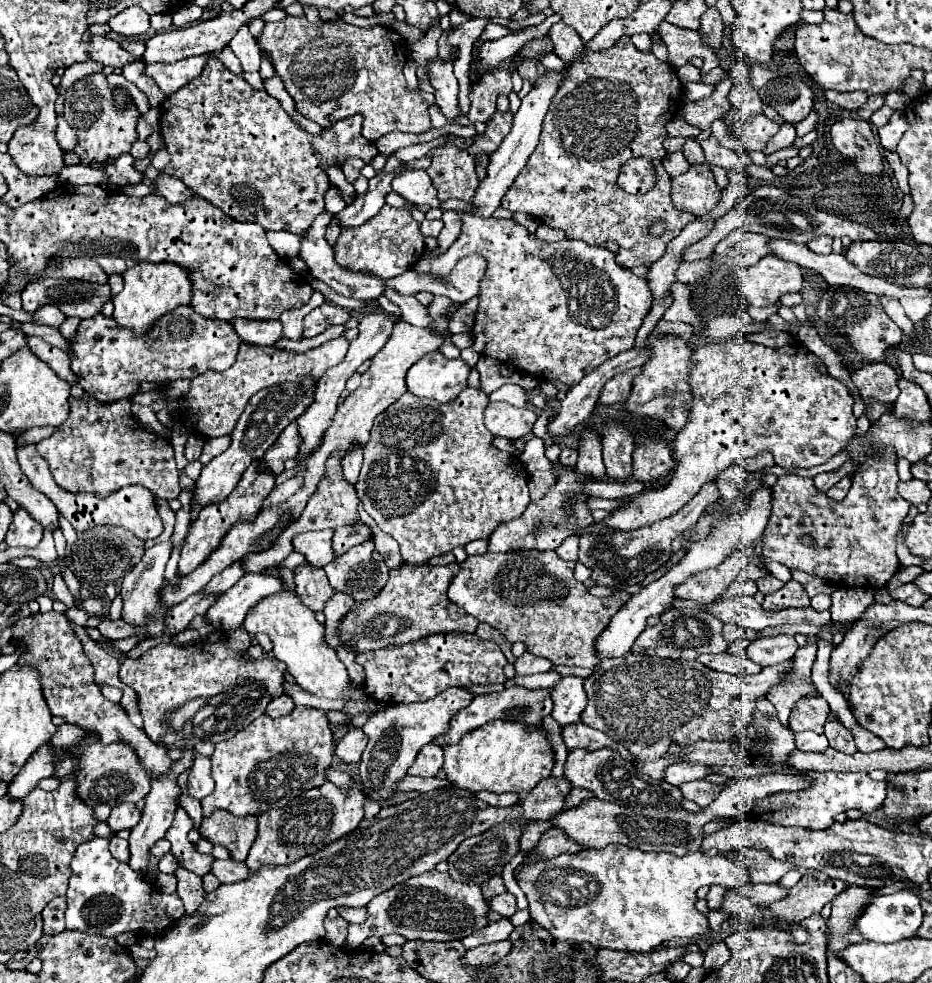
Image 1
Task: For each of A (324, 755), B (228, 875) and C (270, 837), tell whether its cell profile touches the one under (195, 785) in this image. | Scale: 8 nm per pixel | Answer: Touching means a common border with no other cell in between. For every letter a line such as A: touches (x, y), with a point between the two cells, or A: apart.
A: touches (210, 777)
B: apart
C: apart

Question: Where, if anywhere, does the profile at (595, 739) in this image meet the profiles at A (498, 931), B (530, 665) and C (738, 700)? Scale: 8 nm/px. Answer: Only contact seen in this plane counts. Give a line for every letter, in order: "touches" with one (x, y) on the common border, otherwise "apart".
A: apart
B: apart
C: touches (611, 738)

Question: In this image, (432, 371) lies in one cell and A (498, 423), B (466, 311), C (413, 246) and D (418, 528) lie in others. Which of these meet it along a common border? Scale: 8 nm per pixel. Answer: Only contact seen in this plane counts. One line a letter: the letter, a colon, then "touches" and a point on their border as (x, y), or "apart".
A: apart
B: apart
C: apart
D: touches (433, 399)

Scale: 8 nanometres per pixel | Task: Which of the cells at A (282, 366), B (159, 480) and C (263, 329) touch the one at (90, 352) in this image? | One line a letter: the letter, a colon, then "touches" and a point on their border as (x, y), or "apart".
A: touches (219, 371)
B: touches (106, 402)
C: touches (235, 333)

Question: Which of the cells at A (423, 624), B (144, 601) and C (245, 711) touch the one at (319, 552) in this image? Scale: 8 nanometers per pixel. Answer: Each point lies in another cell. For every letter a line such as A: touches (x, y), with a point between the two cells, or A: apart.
A: apart
B: apart
C: apart

